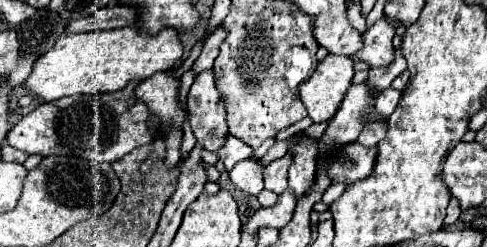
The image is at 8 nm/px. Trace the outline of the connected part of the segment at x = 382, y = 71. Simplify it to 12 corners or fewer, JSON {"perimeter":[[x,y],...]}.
{"perimeter":[[406,60],[370,68],[366,84],[374,96],[406,70]]}

